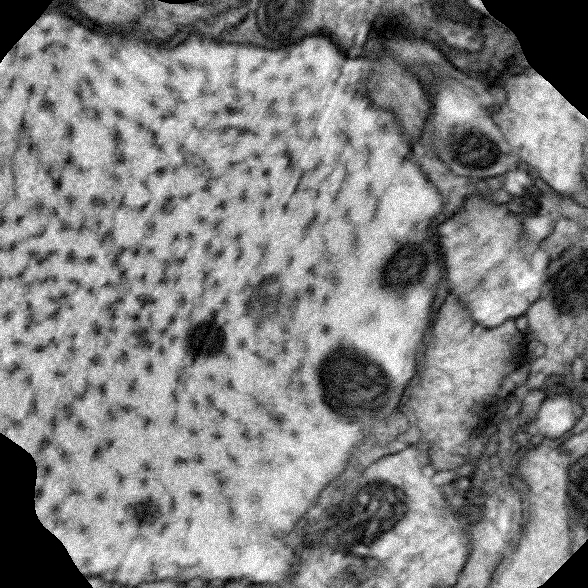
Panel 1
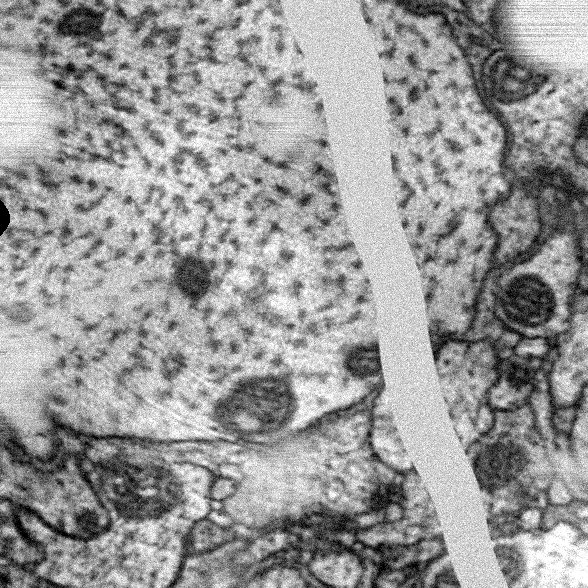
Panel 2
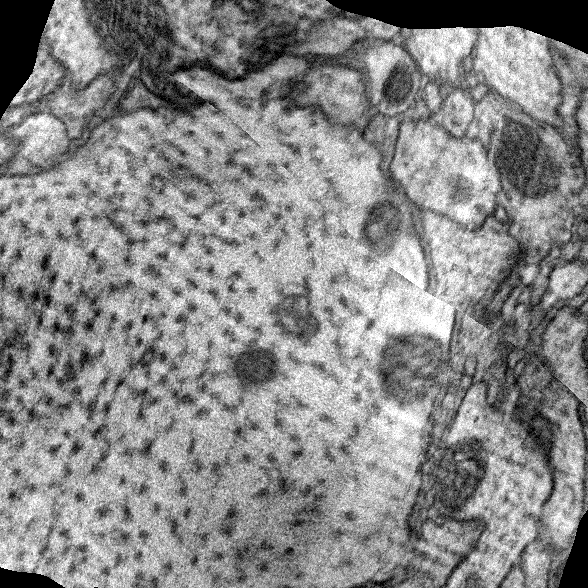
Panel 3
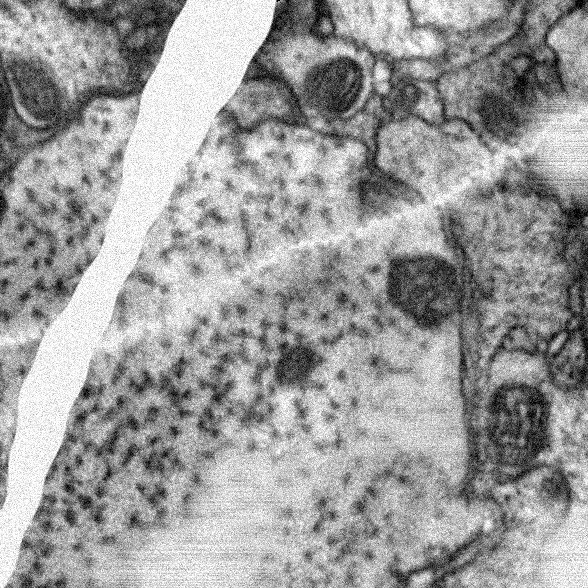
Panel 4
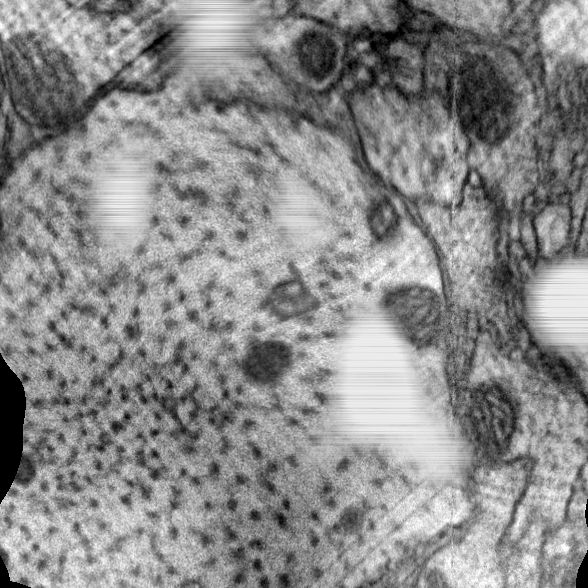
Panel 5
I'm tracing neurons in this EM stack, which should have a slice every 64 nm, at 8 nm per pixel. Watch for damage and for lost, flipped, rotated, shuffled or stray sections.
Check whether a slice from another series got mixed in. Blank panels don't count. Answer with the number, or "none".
none

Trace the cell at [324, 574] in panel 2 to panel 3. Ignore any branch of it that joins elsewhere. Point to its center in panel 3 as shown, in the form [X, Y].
[567, 279]

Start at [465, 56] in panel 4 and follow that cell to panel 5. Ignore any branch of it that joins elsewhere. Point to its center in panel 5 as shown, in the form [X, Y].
[417, 20]

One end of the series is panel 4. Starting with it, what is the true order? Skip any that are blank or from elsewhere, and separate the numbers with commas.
4, 2, 1, 5, 3

